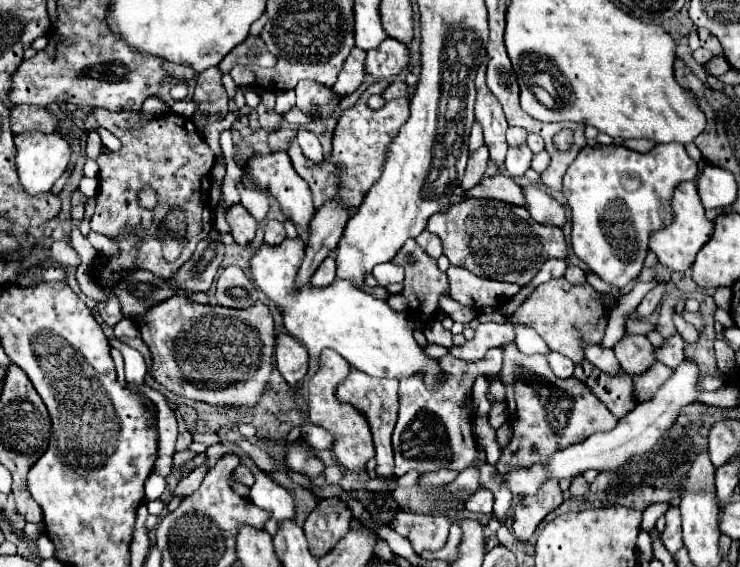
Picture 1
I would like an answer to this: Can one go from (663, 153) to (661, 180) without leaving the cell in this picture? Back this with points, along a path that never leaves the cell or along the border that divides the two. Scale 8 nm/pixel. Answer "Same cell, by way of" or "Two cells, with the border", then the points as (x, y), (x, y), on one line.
Same cell, by way of (661, 167)

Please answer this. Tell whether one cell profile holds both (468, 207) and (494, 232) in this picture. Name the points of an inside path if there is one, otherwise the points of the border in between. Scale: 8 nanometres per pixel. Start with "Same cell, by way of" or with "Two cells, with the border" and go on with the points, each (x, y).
Same cell, by way of (484, 216)

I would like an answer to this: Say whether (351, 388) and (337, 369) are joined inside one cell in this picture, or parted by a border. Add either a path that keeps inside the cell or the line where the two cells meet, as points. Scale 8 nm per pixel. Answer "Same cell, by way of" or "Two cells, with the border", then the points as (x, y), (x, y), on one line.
Two cells, with the border (350, 367), (346, 380), (337, 386), (335, 396), (342, 403), (350, 404), (359, 412), (362, 412), (363, 416), (367, 419), (374, 442), (375, 457)

